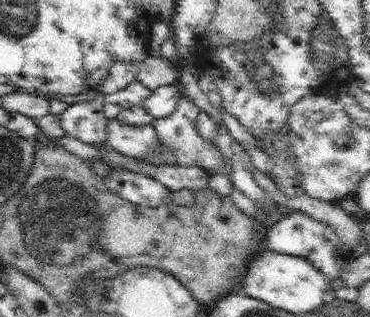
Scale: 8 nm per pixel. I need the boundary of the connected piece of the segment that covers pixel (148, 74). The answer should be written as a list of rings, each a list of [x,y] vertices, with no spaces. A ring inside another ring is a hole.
[[[149,53],[138,63],[137,78],[150,90],[169,84],[177,85],[178,73],[173,62],[165,56]]]

